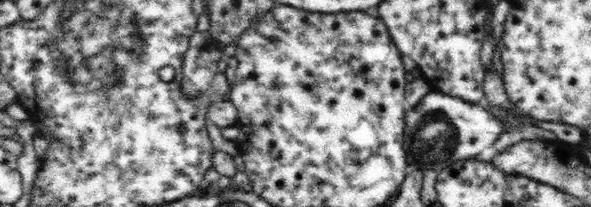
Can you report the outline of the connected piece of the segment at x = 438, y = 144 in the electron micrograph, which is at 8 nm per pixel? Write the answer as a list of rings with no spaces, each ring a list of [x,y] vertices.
[[[431,90],[414,108],[406,108],[404,150],[408,165],[423,171],[443,171],[451,163],[477,157],[510,128],[497,119],[484,102],[469,103],[452,95]]]

